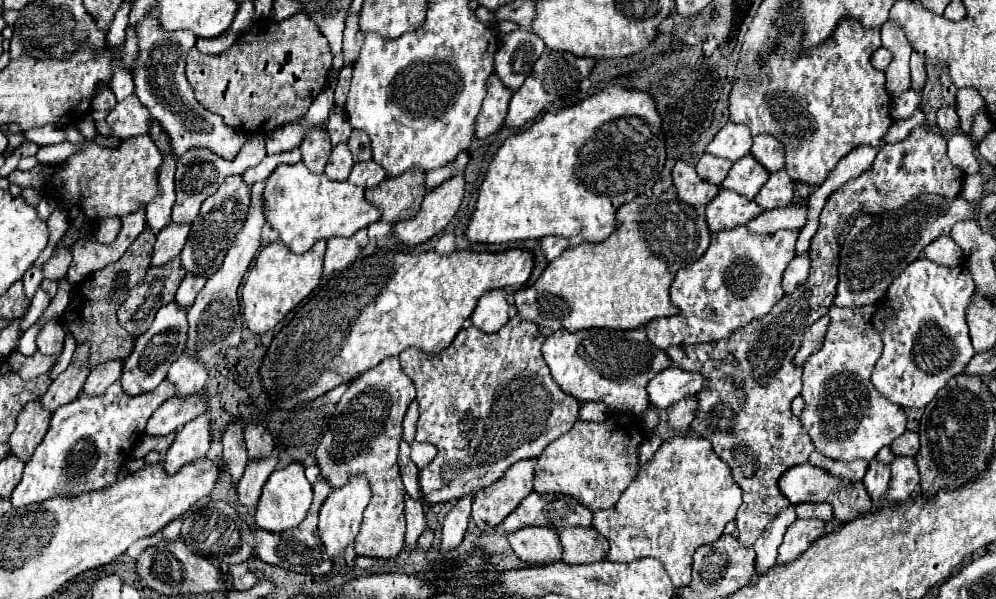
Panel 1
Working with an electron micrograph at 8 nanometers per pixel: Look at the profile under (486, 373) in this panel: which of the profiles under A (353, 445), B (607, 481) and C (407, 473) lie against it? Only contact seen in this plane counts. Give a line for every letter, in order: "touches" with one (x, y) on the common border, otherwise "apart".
A: touches (411, 380)
B: touches (557, 437)
C: touches (418, 486)

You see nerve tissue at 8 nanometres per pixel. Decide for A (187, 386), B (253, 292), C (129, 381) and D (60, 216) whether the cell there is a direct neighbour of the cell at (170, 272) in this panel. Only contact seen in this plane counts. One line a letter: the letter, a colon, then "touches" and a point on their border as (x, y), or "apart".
A: apart
B: apart
C: touches (154, 318)
D: apart

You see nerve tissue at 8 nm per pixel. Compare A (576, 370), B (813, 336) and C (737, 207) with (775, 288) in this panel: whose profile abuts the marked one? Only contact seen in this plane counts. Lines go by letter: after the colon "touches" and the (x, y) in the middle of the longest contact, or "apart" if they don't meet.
A: touches (651, 341)
B: apart
C: touches (728, 229)

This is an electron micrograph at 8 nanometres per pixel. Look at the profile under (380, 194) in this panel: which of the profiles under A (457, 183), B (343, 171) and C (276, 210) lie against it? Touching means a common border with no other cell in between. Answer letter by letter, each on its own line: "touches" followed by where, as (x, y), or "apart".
A: touches (416, 214)
B: apart
C: touches (373, 203)

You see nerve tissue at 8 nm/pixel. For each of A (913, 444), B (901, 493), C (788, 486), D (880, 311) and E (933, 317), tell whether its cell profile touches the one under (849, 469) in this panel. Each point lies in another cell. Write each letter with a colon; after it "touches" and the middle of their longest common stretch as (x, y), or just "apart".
A: apart
B: apart
C: touches (832, 474)
D: touches (837, 459)
E: apart

